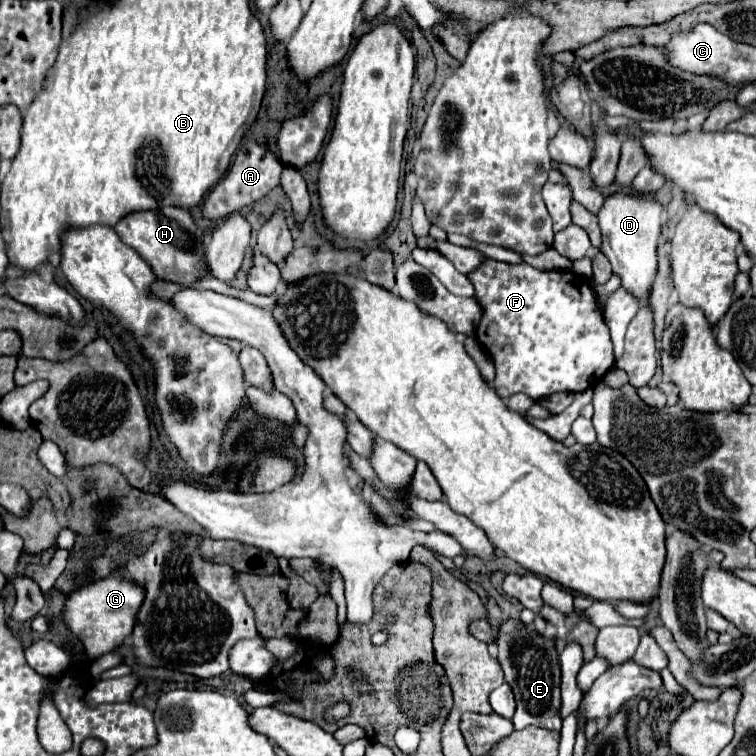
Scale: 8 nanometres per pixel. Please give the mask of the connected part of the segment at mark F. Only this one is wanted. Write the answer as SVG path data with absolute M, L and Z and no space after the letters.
M486 260L474 274L468 276L476 288L476 298L482 306L482 320L476 328L476 338L478 342L490 352L492 356L492 362L496 366L496 378L494 378L494 388L496 392L502 396L502 398L508 398L516 392L524 392L528 394L532 400L538 400L538 398L546 398L554 392L582 392L582 390L588 390L592 388L606 372L610 366L614 366L614 352L612 352L612 340L610 340L610 330L604 322L604 316L596 304L596 296L592 292L592 284L588 278L572 272L572 270L550 270L550 272L544 272L544 270L536 270L528 264L506 264L506 262L496 262L496 260Z

